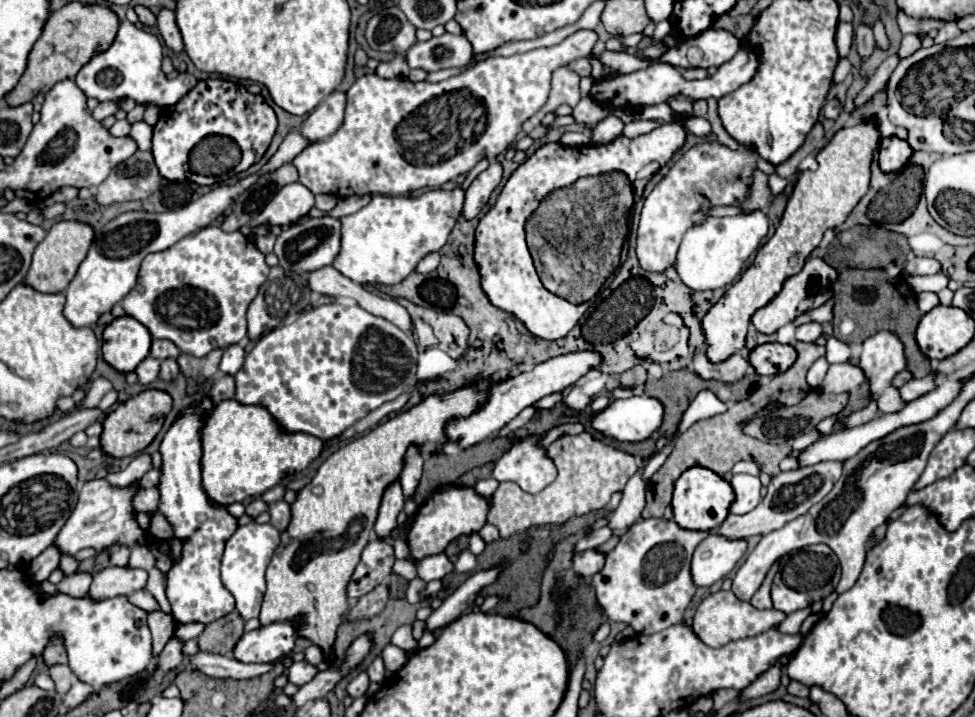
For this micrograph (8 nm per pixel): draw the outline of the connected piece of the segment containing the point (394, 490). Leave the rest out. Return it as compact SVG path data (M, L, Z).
M396 480L394 484L390 484L390 488L386 488L386 492L382 496L382 502L380 502L378 520L376 520L378 538L386 538L394 530L396 516L400 514L402 506L404 506L404 494L402 494L400 480Z

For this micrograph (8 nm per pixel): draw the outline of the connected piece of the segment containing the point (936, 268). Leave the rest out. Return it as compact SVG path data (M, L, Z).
M908 256L908 262L904 266L904 274L914 276L914 274L936 274L940 272L940 262L934 258L918 258L918 256Z

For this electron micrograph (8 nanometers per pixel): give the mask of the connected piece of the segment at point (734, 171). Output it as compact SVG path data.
M704 140L698 148L690 148L644 202L636 246L640 266L648 272L664 272L672 266L684 232L706 218L706 208L720 204L736 206L740 200L748 198L754 168L756 152L744 146L734 152L716 140Z

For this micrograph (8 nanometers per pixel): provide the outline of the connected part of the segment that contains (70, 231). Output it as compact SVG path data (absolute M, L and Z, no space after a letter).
M78 220L56 222L48 230L46 238L36 246L26 282L38 292L62 292L74 278L80 262L86 258L86 252L90 248L92 240L94 240L94 228L90 228L90 224L84 224Z

